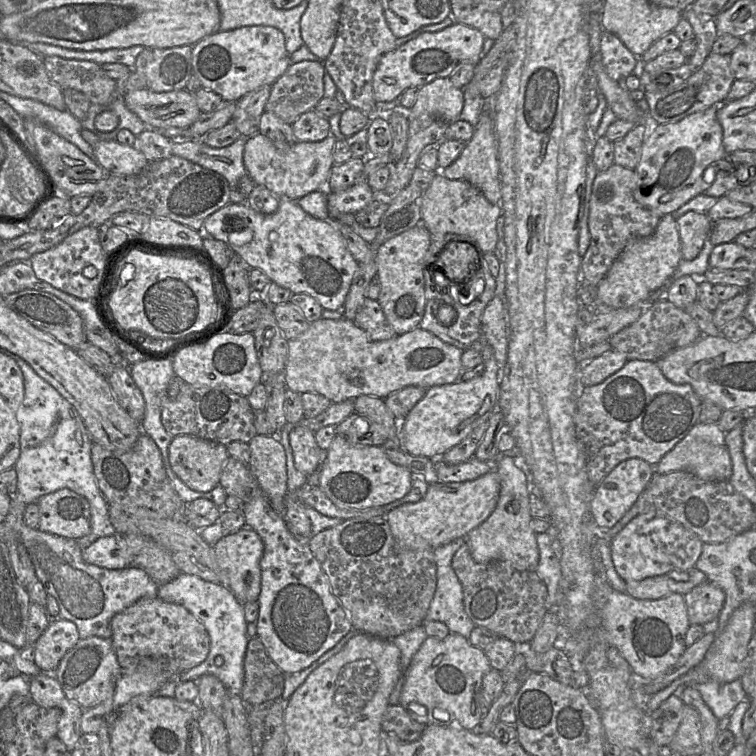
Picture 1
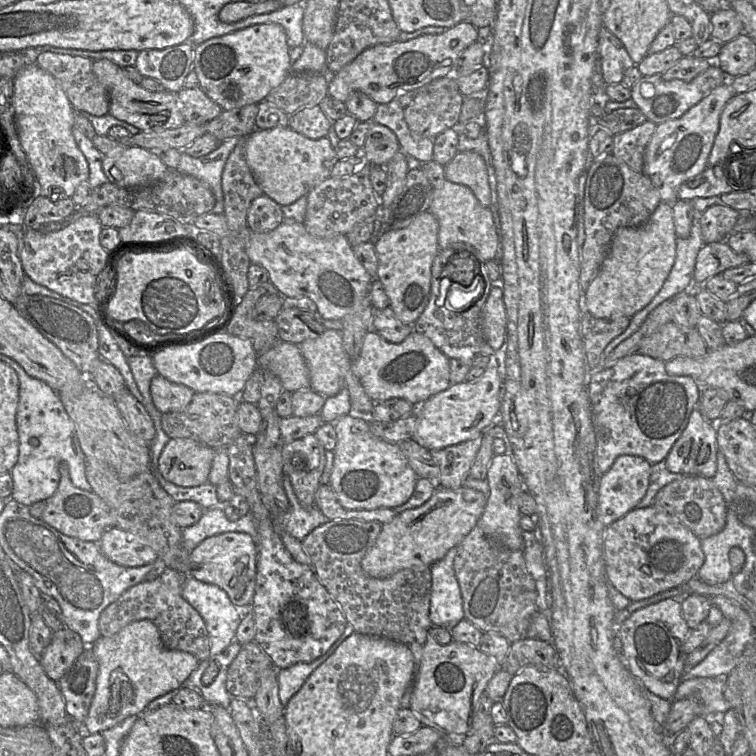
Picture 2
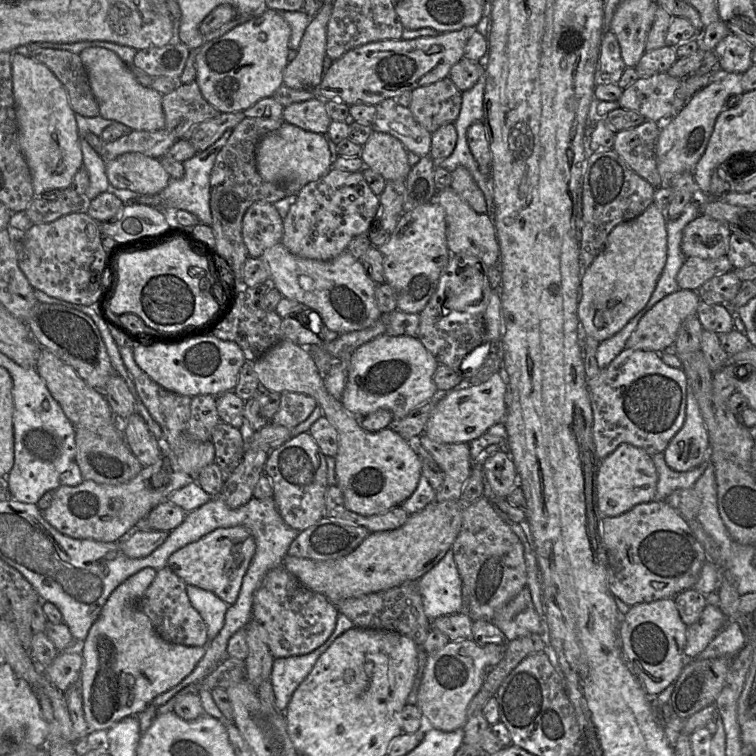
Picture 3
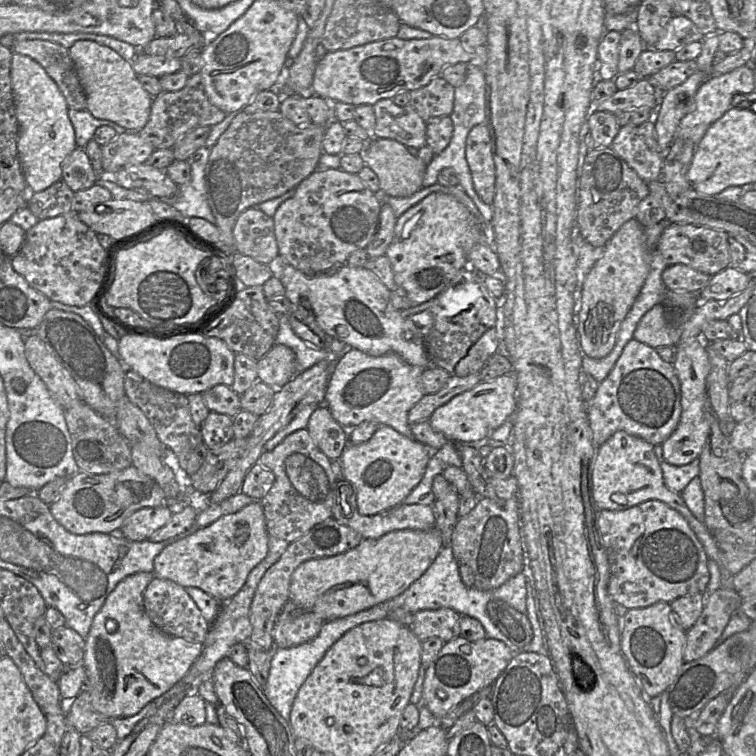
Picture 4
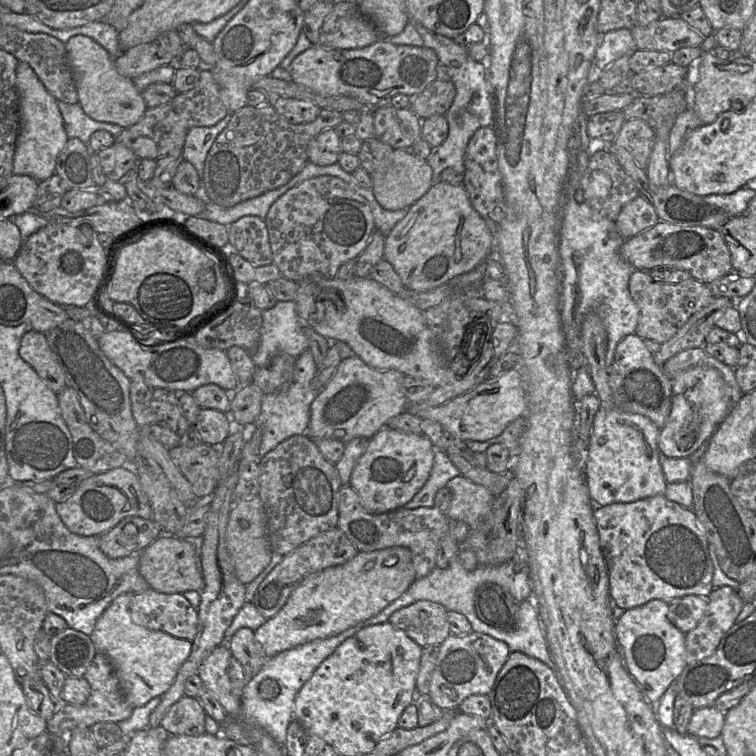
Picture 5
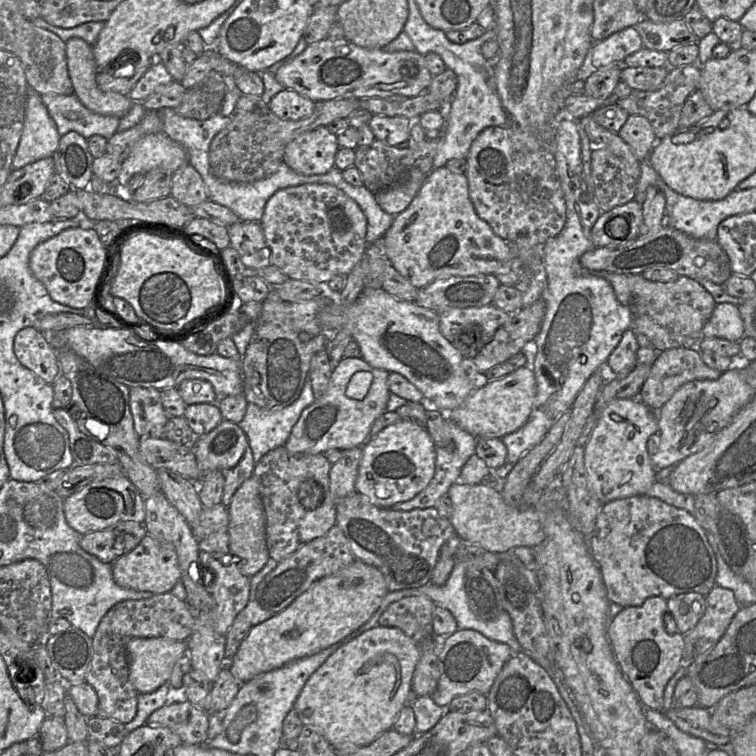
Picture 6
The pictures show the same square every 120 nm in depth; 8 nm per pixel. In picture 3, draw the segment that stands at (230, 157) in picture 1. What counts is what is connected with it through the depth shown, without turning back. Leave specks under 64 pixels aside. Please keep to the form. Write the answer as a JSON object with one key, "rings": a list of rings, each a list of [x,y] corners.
{"rings":[[[232,129],[226,130],[223,135],[204,151],[197,152],[193,157],[182,162],[184,176],[180,179],[171,179],[169,184],[156,195],[137,195],[132,191],[118,190],[109,186],[108,192],[114,193],[120,199],[127,202],[142,202],[159,208],[175,208],[186,210],[194,214],[201,223],[211,226],[212,215],[210,210],[210,175],[215,159],[221,148],[226,144]]]}

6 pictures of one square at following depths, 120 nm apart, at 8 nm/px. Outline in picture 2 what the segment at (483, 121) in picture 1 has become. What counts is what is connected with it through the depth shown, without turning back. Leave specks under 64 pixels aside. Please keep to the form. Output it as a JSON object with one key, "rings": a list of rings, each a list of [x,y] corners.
{"rings":[[[473,151],[458,152],[444,166],[444,176],[449,182],[467,186],[481,206],[490,206],[491,188],[487,165],[478,153]]]}

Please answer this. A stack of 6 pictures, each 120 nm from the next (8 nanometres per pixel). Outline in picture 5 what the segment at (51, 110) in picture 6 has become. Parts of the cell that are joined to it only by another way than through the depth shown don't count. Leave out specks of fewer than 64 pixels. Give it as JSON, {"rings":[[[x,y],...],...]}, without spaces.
{"rings":[[[58,101],[63,117],[64,129],[69,138],[78,138],[88,144],[91,135],[97,130],[106,130],[113,136],[119,135],[123,127],[108,122],[99,122],[88,116],[79,103],[70,104]]]}

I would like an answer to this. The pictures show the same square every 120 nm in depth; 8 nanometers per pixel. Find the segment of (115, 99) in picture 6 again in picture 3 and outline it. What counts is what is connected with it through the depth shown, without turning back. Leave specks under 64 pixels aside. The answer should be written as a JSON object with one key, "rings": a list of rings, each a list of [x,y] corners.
{"rings":[[[90,47],[82,50],[79,56],[87,71],[101,117],[121,122],[133,130],[164,129],[163,95],[151,87],[145,87],[139,83],[129,66],[115,52],[102,47]]]}

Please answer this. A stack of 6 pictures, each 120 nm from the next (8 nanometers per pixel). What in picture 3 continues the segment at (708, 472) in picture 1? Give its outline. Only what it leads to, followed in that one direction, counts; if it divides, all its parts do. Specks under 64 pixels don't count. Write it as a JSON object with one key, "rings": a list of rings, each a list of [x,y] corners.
{"rings":[[[688,386],[685,421],[663,451],[665,462],[675,471],[686,472],[708,461],[709,452],[710,439],[708,431],[702,418],[698,401]]]}

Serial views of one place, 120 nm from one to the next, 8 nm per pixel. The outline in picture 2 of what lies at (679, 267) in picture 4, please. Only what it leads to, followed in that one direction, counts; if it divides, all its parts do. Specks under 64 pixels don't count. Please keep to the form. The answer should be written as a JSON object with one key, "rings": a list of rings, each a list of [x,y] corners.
{"rings":[[[726,241],[709,243],[698,252],[693,279],[703,285],[711,277],[747,263],[747,256],[734,252]]]}

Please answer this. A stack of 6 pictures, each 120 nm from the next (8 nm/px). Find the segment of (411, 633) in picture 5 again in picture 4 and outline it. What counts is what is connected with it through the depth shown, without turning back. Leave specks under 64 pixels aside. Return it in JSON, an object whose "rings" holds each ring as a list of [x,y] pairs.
{"rings":[[[449,608],[421,610],[412,614],[409,629],[421,641],[438,637],[444,643],[460,636],[461,615]]]}

